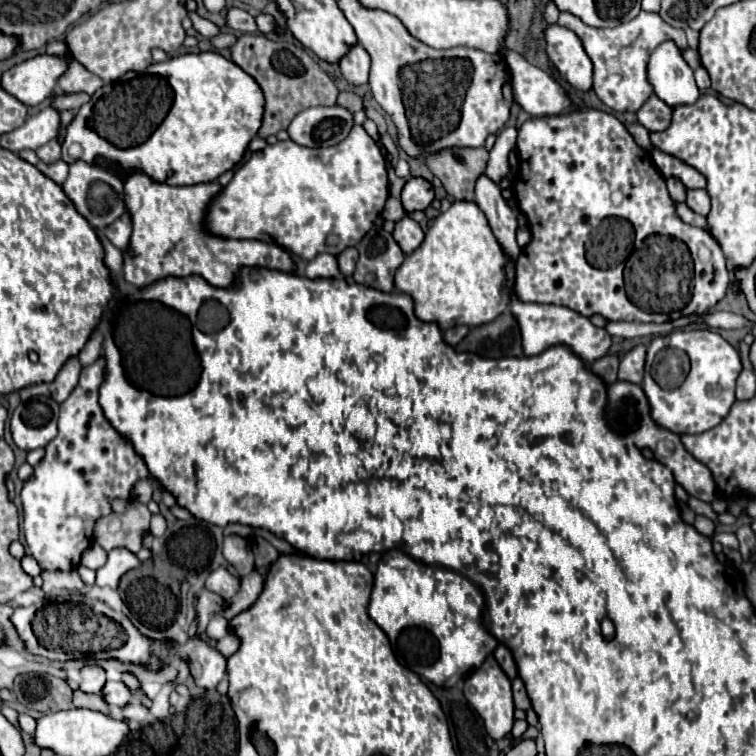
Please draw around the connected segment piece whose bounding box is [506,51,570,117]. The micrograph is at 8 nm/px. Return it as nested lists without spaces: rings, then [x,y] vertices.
[[[510,51],[506,63],[512,69],[512,95],[514,101],[532,117],[558,115],[570,107],[570,99],[562,93],[558,81],[548,77],[546,71],[530,65],[520,53]]]

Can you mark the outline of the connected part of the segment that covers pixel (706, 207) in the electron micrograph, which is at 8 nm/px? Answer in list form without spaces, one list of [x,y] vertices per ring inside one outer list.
[[[688,189],[686,191],[686,205],[700,215],[708,215],[710,211],[710,197],[706,193],[706,189]]]

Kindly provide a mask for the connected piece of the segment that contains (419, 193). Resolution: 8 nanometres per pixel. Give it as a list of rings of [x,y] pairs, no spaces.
[[[422,177],[408,179],[400,193],[400,201],[402,201],[402,207],[406,213],[418,211],[418,209],[424,211],[432,203],[432,199],[434,199],[432,185]]]

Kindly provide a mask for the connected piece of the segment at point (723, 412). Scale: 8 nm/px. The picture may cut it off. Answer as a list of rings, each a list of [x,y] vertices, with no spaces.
[[[676,329],[668,335],[668,345],[676,349],[684,349],[690,357],[690,373],[684,383],[676,389],[652,389],[648,383],[642,383],[642,389],[648,395],[652,405],[652,417],[658,425],[672,433],[704,433],[716,427],[730,411],[734,399],[736,377],[742,371],[738,351],[716,331],[710,329]]]

